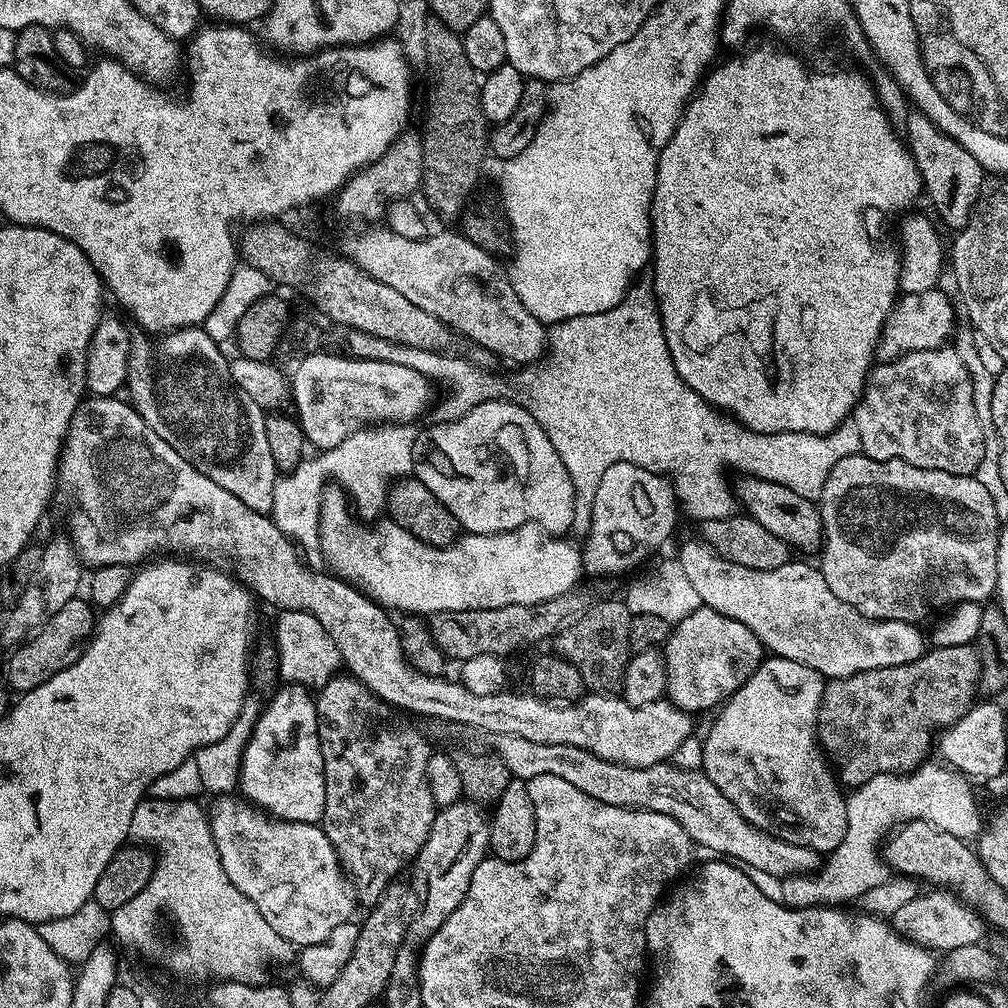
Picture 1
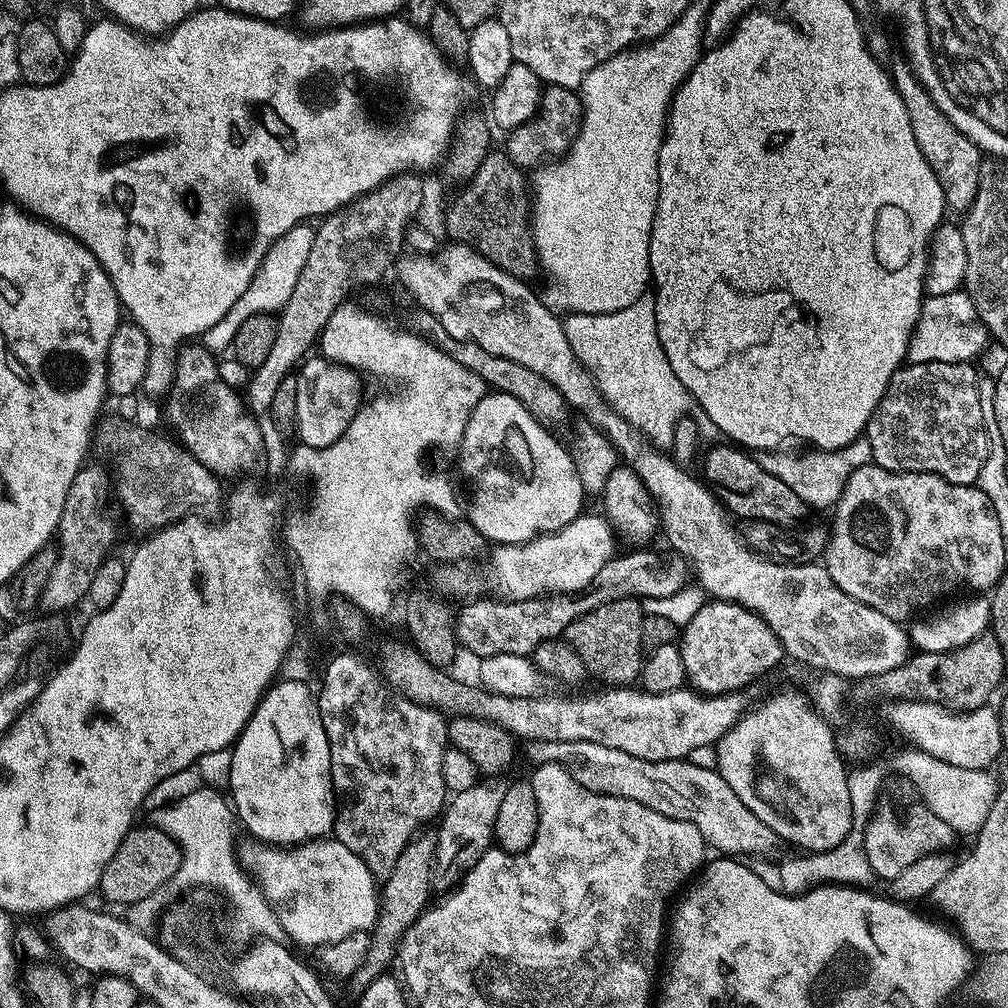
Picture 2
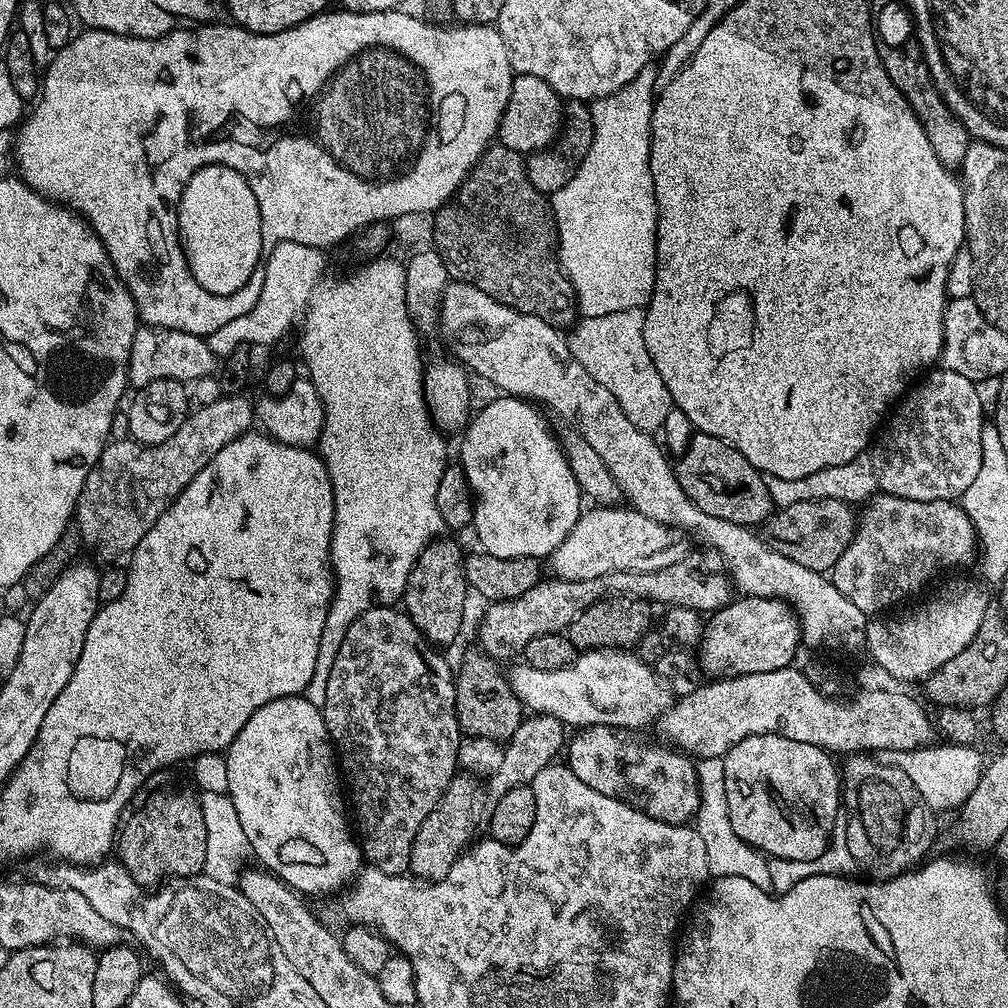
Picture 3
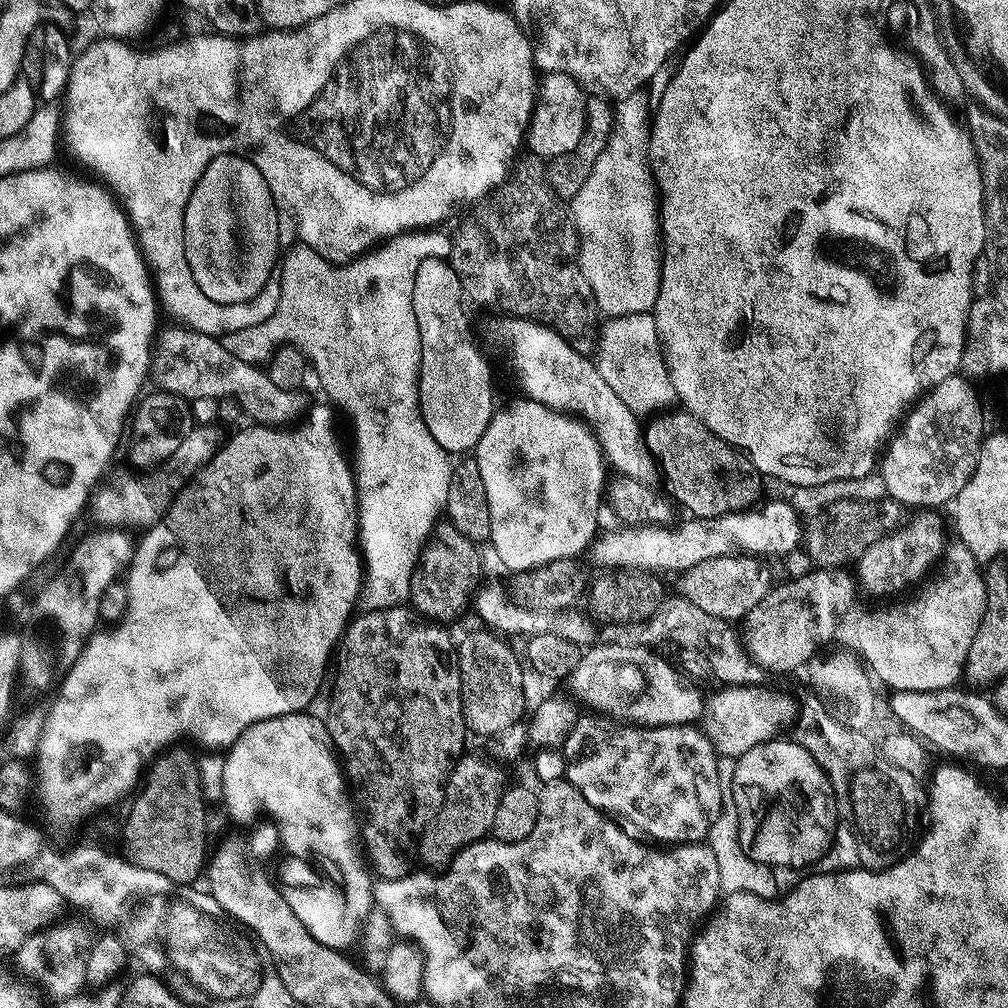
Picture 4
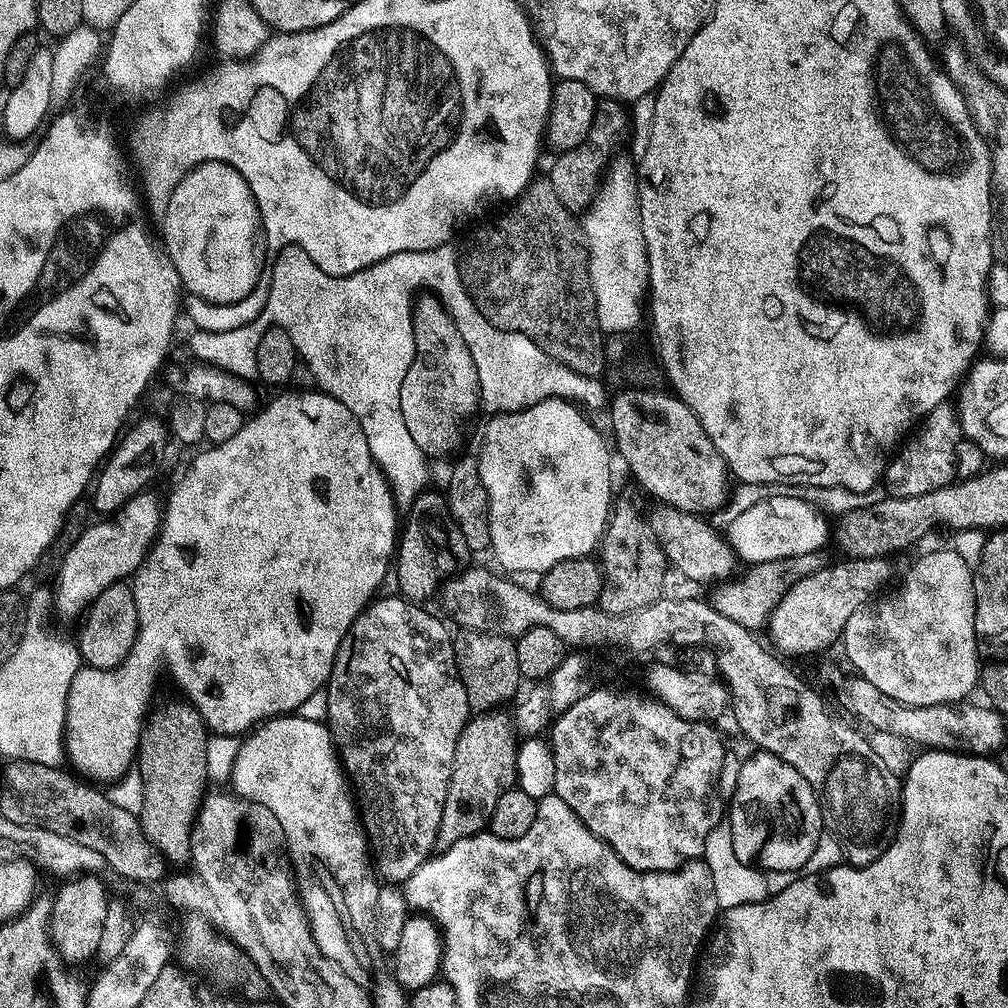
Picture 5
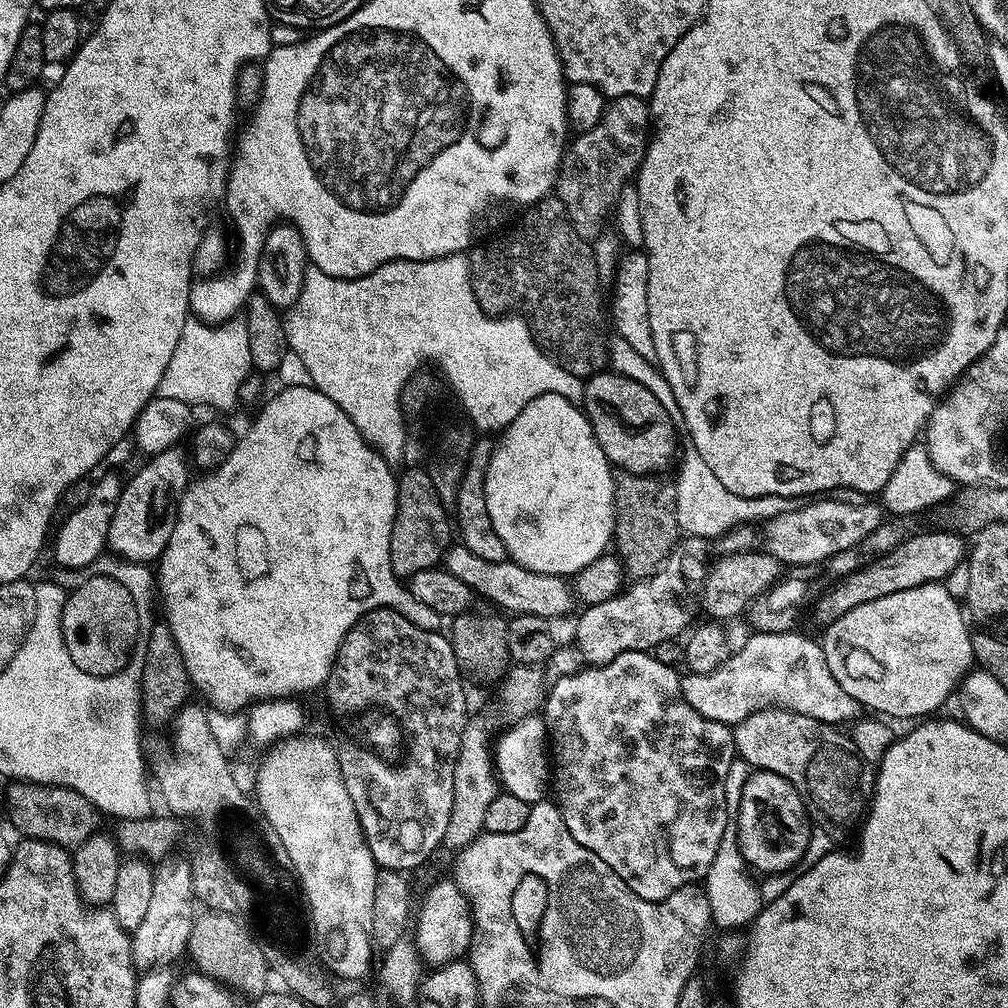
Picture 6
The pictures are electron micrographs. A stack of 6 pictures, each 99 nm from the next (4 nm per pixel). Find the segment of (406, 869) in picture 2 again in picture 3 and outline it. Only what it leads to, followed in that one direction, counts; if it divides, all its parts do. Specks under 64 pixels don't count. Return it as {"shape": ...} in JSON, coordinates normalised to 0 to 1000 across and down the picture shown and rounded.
{"shape":[[[463,768],[449,770],[438,792],[435,792],[435,800],[431,800],[427,808],[423,808],[423,815],[415,819],[415,827],[411,827],[411,839],[407,843],[407,865],[410,870],[421,875],[442,871],[442,867],[446,867],[446,859],[450,859],[450,855],[465,840],[466,832],[464,831],[468,827],[468,805],[472,802],[472,778],[474,774],[471,770]]]}

